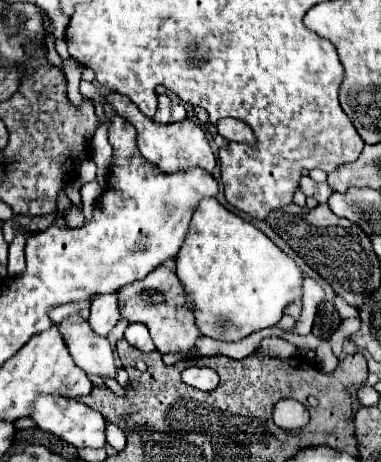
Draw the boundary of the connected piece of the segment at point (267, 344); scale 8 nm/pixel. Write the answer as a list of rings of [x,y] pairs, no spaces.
[[[265,338],[261,342],[261,348],[257,348],[257,352],[265,352],[265,354],[273,354],[277,358],[289,358],[295,354],[295,346],[287,340],[281,340],[281,338]]]

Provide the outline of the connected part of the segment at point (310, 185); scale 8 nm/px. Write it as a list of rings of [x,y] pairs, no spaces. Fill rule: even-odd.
[[[302,176],[299,186],[306,197],[317,198],[319,202],[327,202],[329,194],[333,192],[333,190],[327,186],[327,182],[315,182],[310,176]]]

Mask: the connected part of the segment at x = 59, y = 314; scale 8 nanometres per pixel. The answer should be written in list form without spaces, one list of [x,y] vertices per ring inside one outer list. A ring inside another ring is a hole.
[[[83,300],[83,302],[75,302],[75,304],[61,304],[61,306],[53,306],[53,308],[49,308],[49,318],[53,320],[53,322],[61,322],[63,318],[67,318],[69,314],[73,314],[73,312],[79,312],[81,308],[89,308],[89,300]]]

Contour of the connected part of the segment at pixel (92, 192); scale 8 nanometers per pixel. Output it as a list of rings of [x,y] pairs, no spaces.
[[[95,179],[81,187],[80,194],[86,223],[91,220],[93,208],[95,208],[95,204],[97,204],[97,198],[99,198],[101,193],[102,188],[97,184]]]

